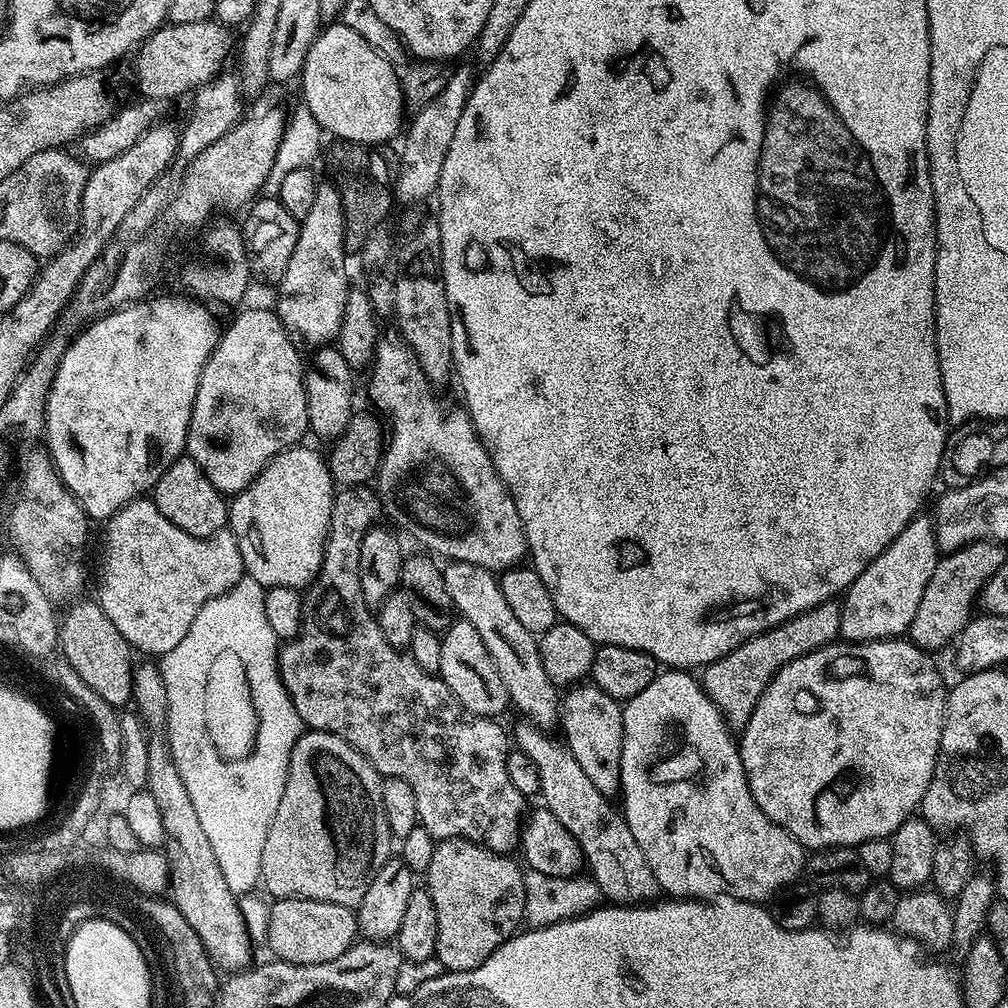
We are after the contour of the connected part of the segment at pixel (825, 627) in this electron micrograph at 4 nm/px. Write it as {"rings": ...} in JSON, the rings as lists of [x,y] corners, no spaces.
{"rings":[[[827,600],[786,622],[774,624],[770,630],[742,642],[742,646],[730,650],[730,654],[718,658],[713,664],[704,665],[702,669],[704,692],[712,699],[714,706],[720,708],[720,713],[723,714],[724,722],[729,729],[742,730],[746,726],[746,722],[750,722],[750,714],[754,714],[754,706],[760,695],[764,693],[765,686],[776,677],[780,668],[786,666],[791,660],[813,652],[816,648],[825,648],[828,644],[833,643],[840,636],[841,622],[840,604],[836,600]]]}

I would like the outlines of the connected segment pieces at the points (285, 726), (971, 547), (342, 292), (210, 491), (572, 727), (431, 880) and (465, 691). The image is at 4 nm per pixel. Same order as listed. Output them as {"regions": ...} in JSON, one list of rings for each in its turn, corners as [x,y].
{"regions":[[[[244,574],[222,594],[210,598],[194,613],[190,630],[184,632],[184,637],[168,649],[168,653],[159,661],[158,667],[162,682],[166,684],[166,702],[168,703],[168,723],[166,739],[172,755],[174,766],[182,776],[182,783],[190,794],[190,802],[194,802],[194,811],[202,822],[202,830],[206,830],[206,838],[210,838],[210,847],[214,850],[214,858],[218,858],[218,866],[222,866],[222,874],[226,878],[226,886],[237,894],[251,893],[261,883],[260,863],[262,862],[262,846],[266,846],[266,834],[270,830],[270,822],[278,810],[278,802],[282,802],[282,790],[288,777],[290,754],[295,742],[300,737],[302,725],[298,718],[298,710],[294,710],[294,702],[288,696],[284,683],[280,680],[280,671],[276,668],[278,641],[274,630],[270,630],[270,621],[266,618],[264,605],[265,588],[251,576]]],[[[975,540],[956,552],[941,555],[936,561],[934,574],[926,582],[922,602],[914,613],[914,622],[906,630],[907,639],[929,654],[936,654],[939,648],[953,643],[961,630],[968,625],[974,615],[972,603],[981,599],[986,582],[1006,562],[1005,545],[994,540]]],[[[317,183],[314,202],[306,218],[300,221],[298,246],[294,246],[286,274],[278,282],[280,297],[274,303],[276,317],[288,331],[288,337],[301,349],[323,348],[336,339],[350,291],[344,256],[344,211],[339,187],[335,183]]],[[[182,454],[167,468],[158,478],[158,482],[150,489],[150,499],[157,504],[158,510],[162,512],[186,534],[194,536],[210,536],[216,531],[222,530],[228,523],[229,501],[225,493],[219,492],[206,478],[206,474],[194,462],[192,457]]],[[[580,682],[563,693],[558,713],[558,728],[564,731],[563,743],[567,744],[574,762],[582,766],[590,782],[603,796],[615,797],[620,791],[620,759],[624,733],[624,709],[621,701],[610,698],[599,686]]],[[[442,840],[439,841],[434,850],[434,858],[430,858],[430,866],[426,873],[426,887],[430,898],[434,898],[434,911],[438,914],[438,942],[436,943],[435,957],[444,963],[445,969],[450,972],[465,972],[471,968],[476,968],[486,958],[490,958],[490,954],[494,954],[494,950],[498,950],[498,946],[502,946],[509,940],[511,936],[517,935],[518,929],[524,920],[524,873],[525,869],[512,861],[511,855],[503,852],[495,852],[481,844],[475,844],[473,840]]],[[[462,618],[453,619],[452,625],[444,629],[441,639],[441,666],[438,671],[446,686],[474,714],[499,717],[500,711],[509,707],[508,691],[502,686],[502,678],[498,678],[498,666],[494,666],[494,658],[486,654],[486,646],[482,646],[482,638],[478,638],[478,630],[470,626]]]]}

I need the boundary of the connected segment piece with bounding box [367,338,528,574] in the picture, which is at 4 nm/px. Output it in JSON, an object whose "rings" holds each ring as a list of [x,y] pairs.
{"rings":[[[381,339],[377,343],[370,371],[367,373],[368,396],[377,409],[372,408],[380,414],[385,412],[392,423],[392,429],[389,427],[386,432],[383,457],[374,480],[383,515],[389,516],[397,529],[405,528],[418,543],[429,548],[425,548],[429,553],[437,557],[448,556],[444,558],[449,561],[470,562],[497,574],[506,568],[517,567],[523,561],[520,559],[525,559],[528,543],[522,518],[518,518],[518,510],[514,506],[514,498],[496,473],[490,454],[478,438],[476,427],[472,425],[467,411],[460,406],[443,408],[436,397],[437,389],[423,373],[415,354],[403,339],[395,339]]]}

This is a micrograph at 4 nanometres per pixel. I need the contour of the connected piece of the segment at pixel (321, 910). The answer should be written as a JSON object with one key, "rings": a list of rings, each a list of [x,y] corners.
{"rings":[[[301,896],[277,899],[269,910],[266,944],[272,947],[272,956],[291,964],[317,964],[338,958],[358,940],[355,911],[347,904],[325,900],[307,900]]]}

